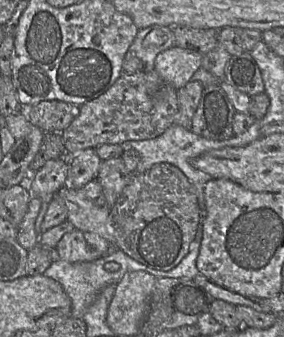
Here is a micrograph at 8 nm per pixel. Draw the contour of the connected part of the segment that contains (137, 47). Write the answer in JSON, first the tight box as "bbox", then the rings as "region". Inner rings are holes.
{"bbox":[122,25,174,74],"region":[[[152,25],[140,29],[129,47],[122,65],[123,74],[150,72],[159,53],[174,46],[173,27]]]}

